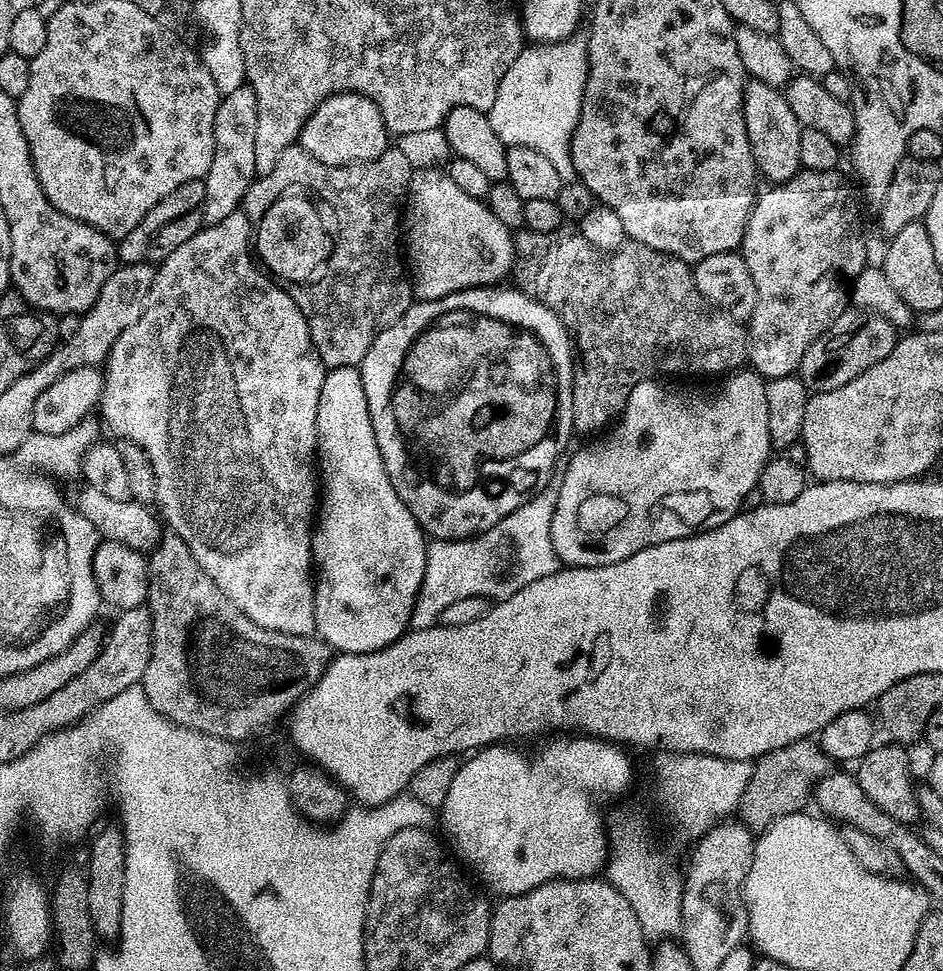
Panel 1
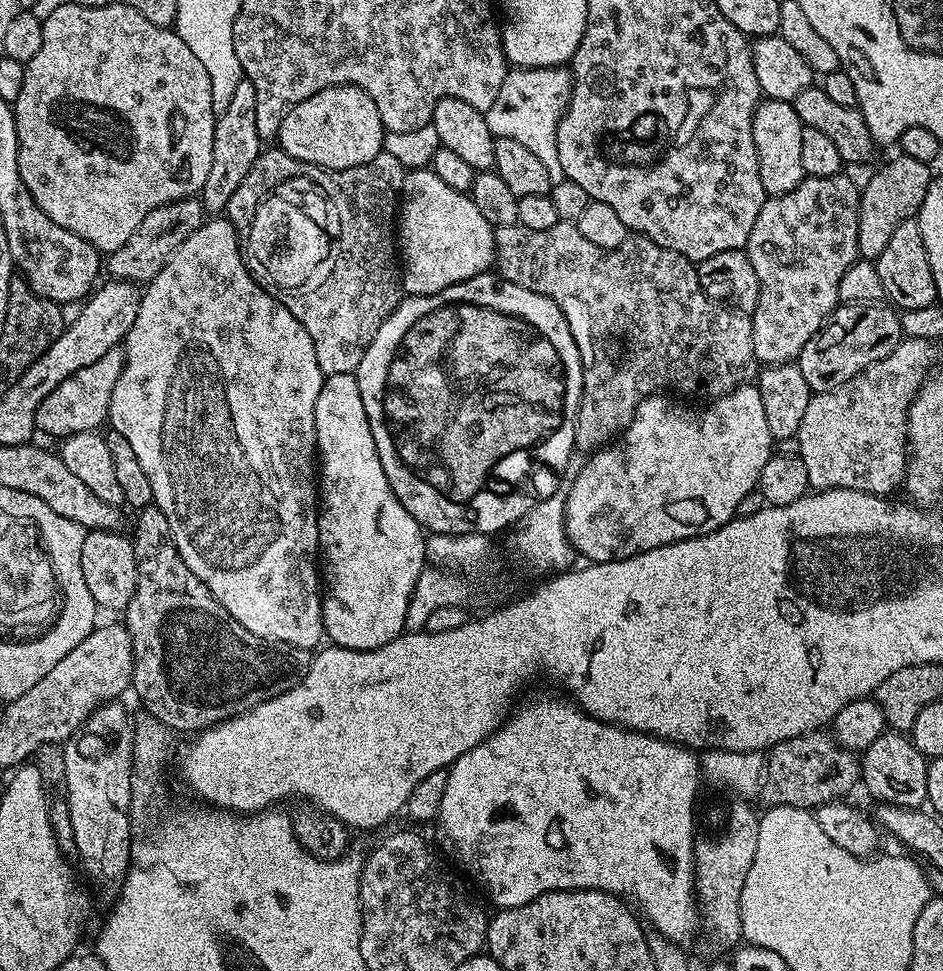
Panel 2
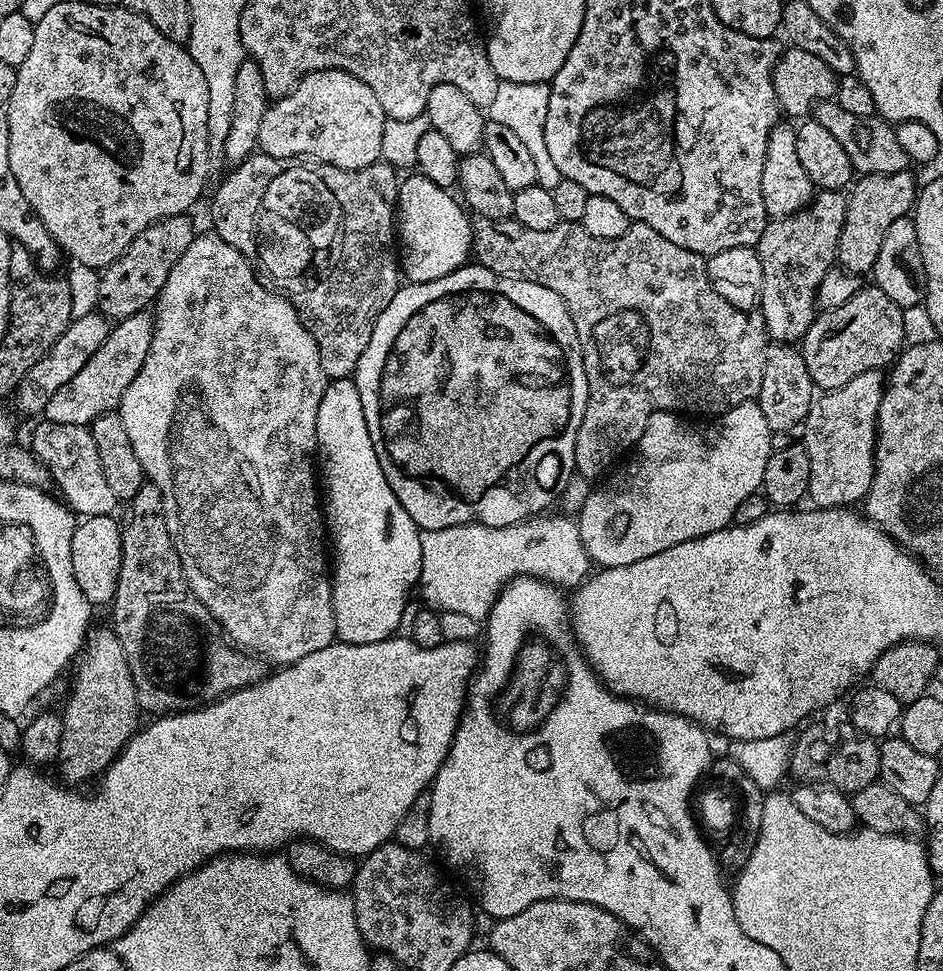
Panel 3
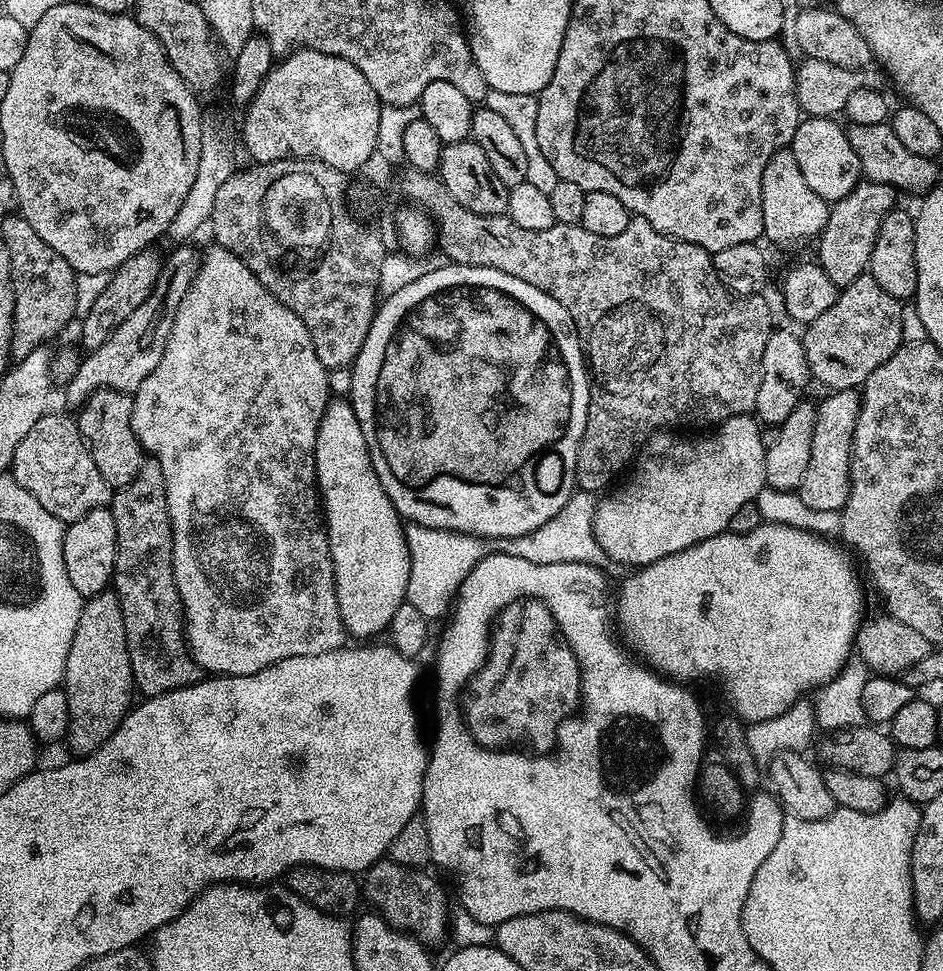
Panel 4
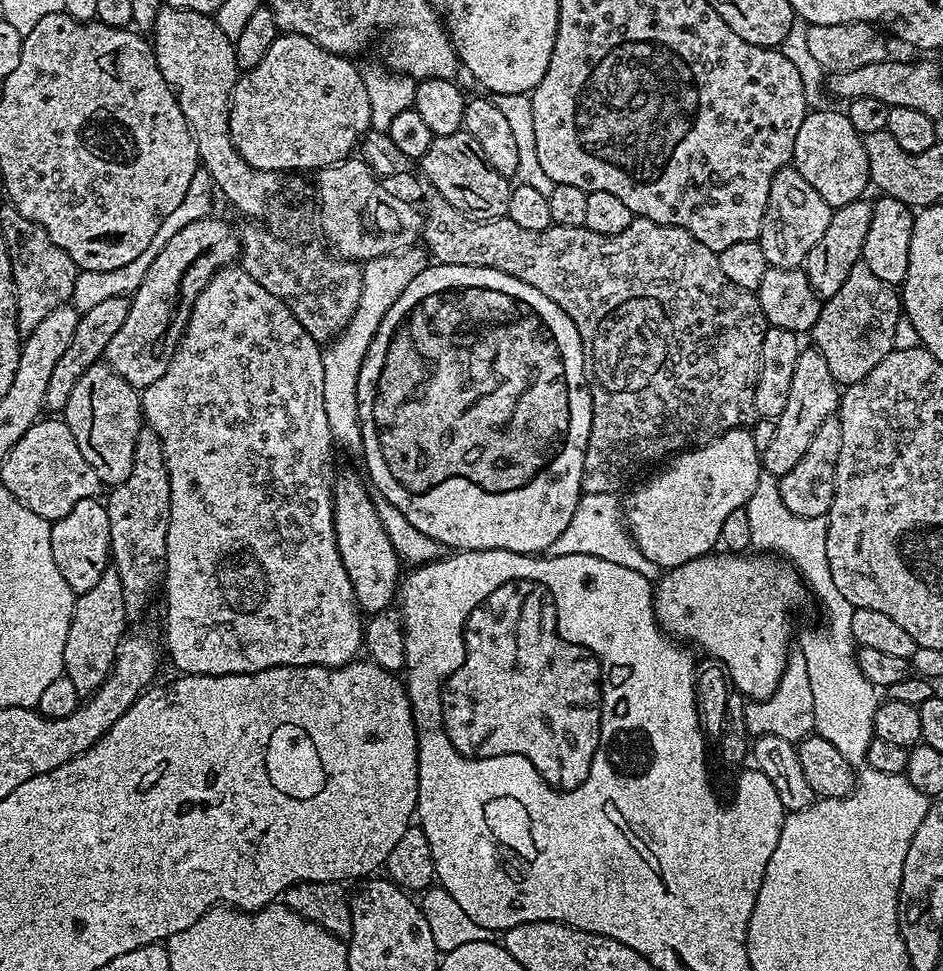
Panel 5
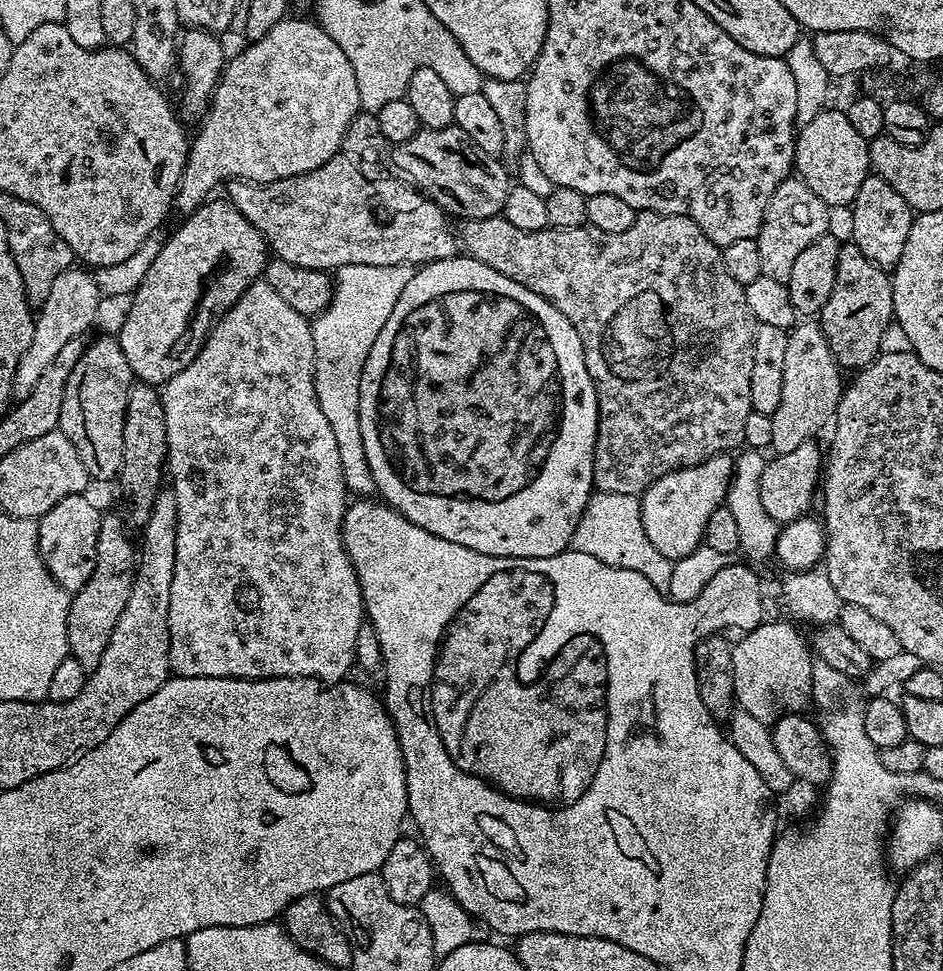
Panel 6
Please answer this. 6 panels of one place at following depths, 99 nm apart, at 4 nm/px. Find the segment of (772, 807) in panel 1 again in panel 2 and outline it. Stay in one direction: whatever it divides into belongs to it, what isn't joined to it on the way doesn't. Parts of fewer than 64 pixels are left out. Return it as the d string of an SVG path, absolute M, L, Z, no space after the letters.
M824 730L798 734L794 738L786 738L786 742L775 744L768 749L764 762L764 783L760 786L759 799L765 800L768 806L790 806L791 808L807 808L816 810L823 804L830 804L847 797L846 794L855 784L861 783L861 757L855 752L846 750L829 733Z

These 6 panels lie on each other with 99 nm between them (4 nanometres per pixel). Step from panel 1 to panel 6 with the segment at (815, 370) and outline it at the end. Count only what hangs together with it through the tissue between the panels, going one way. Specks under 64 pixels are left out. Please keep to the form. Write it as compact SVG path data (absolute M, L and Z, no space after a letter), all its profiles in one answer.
M841 243L834 290L818 314L820 329L826 334L826 342L841 369L866 368L880 355L882 333L888 324L893 323L893 310L891 275L885 269L874 266L874 262L870 262L856 244Z

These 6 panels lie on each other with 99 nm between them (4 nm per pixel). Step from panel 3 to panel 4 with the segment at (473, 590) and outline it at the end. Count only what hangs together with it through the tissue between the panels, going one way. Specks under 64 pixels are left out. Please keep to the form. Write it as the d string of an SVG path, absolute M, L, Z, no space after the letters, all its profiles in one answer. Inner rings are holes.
M577 490L566 502L566 506L562 506L562 510L558 510L558 514L554 514L554 518L546 522L546 526L538 526L538 530L522 534L518 538L499 541L499 551L526 558L526 562L586 562L596 568L604 568L609 563L608 555L602 550L592 529L597 503L597 497L593 493ZM405 523L404 534L410 556L410 582L406 582L406 603L418 606L418 611L429 622L436 622L439 616L449 613L462 582L478 566L483 556L489 555L490 548L481 537L470 532L451 532L427 528L421 524Z

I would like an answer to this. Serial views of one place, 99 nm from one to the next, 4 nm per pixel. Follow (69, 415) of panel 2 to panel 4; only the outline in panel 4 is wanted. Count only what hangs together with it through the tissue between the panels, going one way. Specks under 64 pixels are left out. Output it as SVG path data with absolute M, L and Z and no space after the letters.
M176 246L169 256L165 255L162 260L160 277L150 290L150 298L102 342L102 346L91 349L81 359L78 370L66 381L68 388L64 396L73 406L85 404L99 388L109 388L129 394L135 393L136 387L143 382L146 374L158 366L162 354L166 350L166 342L170 338L170 330L174 326L174 318L178 314L178 306L182 306L182 298L186 298L186 290L190 290L190 282L200 269L201 253L195 252L192 246Z

